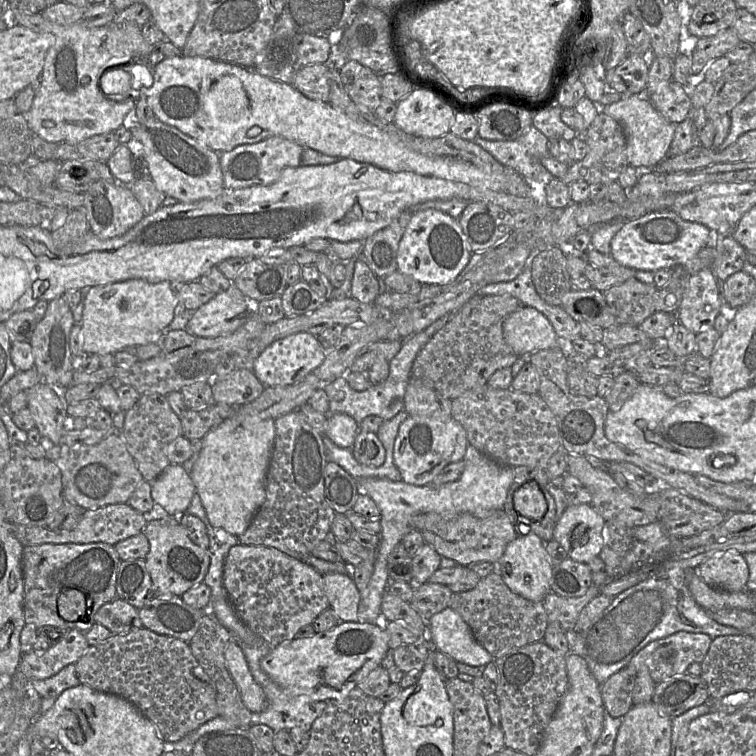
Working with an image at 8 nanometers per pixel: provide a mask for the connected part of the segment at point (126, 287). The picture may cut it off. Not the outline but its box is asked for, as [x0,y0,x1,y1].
[83,279,178,354]

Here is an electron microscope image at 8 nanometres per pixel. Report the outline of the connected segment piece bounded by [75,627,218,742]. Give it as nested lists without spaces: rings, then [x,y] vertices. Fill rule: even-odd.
[[[146,628],[90,646],[75,663],[81,684],[120,696],[151,720],[164,741],[177,742],[218,716],[216,690],[188,643]]]

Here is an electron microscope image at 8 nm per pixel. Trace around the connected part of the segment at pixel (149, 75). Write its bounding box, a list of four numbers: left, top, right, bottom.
[99,65,154,96]

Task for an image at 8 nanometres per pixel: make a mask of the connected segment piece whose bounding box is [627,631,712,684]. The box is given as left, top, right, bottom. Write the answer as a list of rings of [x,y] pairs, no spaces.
[[[680,631],[648,643],[627,667],[634,667],[638,673],[646,666],[653,681],[659,684],[674,675],[687,673],[692,663],[701,663],[711,642],[712,638],[705,633]]]

